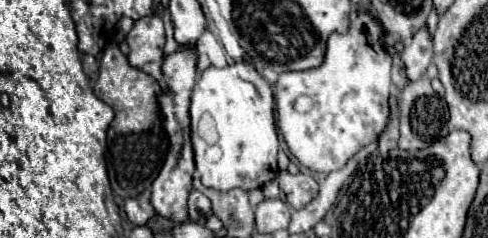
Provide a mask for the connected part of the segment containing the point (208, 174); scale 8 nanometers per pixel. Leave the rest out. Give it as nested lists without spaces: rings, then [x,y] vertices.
[[[248,61],[200,73],[190,101],[190,137],[202,183],[218,191],[262,187],[278,173],[278,133],[274,125],[274,90]]]

